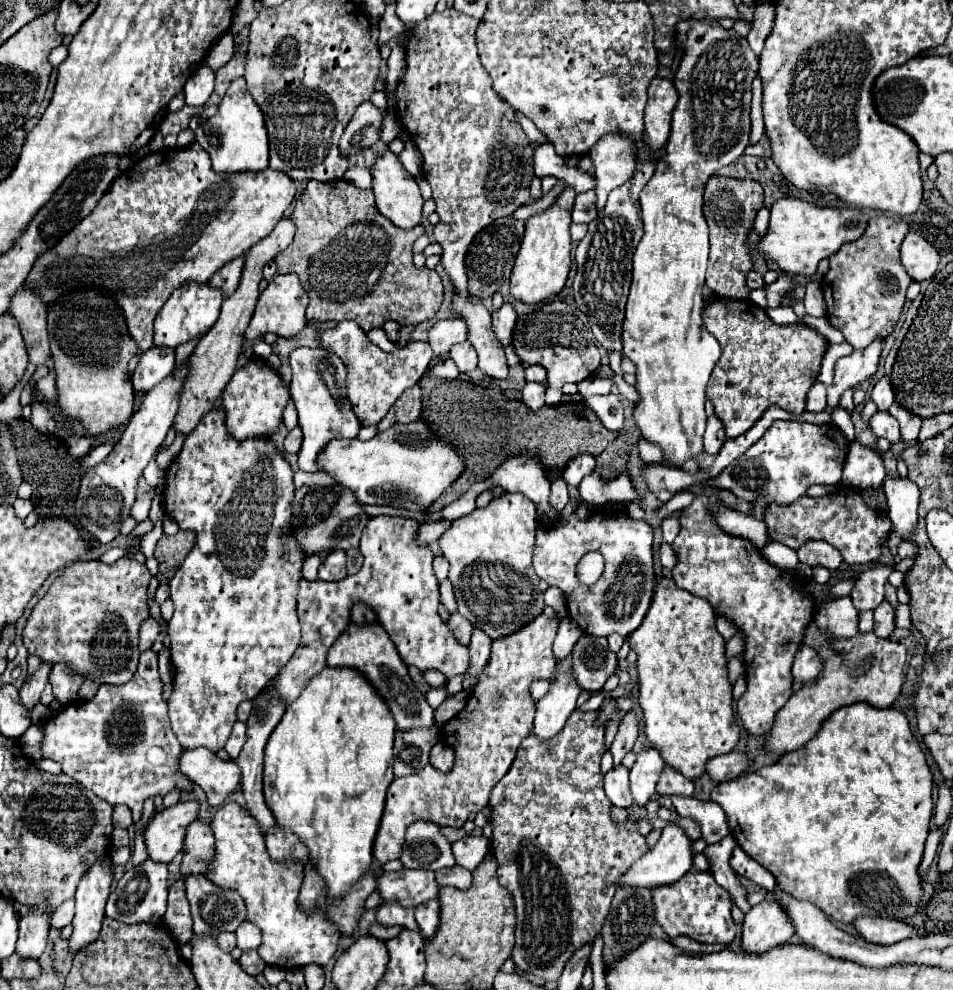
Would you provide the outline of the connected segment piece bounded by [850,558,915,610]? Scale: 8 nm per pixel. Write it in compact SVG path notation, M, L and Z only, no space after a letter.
M915 558L903 559L899 564L891 567L876 565L866 569L854 583L854 589L850 593L850 599L858 610L873 610L877 608L885 596L885 585L888 575L892 571L900 571L906 574L914 564Z

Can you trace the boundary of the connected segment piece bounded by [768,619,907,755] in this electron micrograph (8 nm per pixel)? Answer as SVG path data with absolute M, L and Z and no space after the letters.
M812 619L810 627L806 627L806 639L802 639L808 647L822 655L826 667L822 667L822 675L804 683L790 701L778 711L774 727L768 735L768 751L774 755L784 755L804 747L822 727L822 723L834 713L836 709L852 703L868 703L876 709L886 709L898 697L905 680L905 661L907 649L902 643L894 643L890 639L878 639L872 631L844 639L834 637L826 629L820 629L818 623Z

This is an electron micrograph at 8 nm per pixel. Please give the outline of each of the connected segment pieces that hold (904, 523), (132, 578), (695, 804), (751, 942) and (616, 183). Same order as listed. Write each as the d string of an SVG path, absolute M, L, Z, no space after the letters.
M886 475L882 487L888 499L888 513L894 523L894 531L900 537L914 533L918 521L918 485L904 477Z
M122 557L112 565L102 561L76 561L52 583L50 591L34 607L24 629L24 647L50 663L68 663L86 679L122 685L138 667L138 629L150 615L146 589L150 583L146 565L134 557Z
M674 795L670 799L682 817L690 817L702 825L702 839L706 843L718 843L720 839L730 835L722 807L714 805L712 801L696 801L684 795Z
M766 899L758 905L754 905L744 919L744 931L742 931L742 949L750 953L764 953L772 947L784 945L794 937L794 923L790 923L790 915L782 911L782 903L776 899Z
M622 133L606 135L590 149L590 157L596 177L596 207L602 209L610 191L624 185L636 171L638 159L634 157L634 139Z

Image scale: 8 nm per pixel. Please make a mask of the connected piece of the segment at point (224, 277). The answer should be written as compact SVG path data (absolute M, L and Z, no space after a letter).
M240 255L238 259L232 259L230 263L226 263L226 267L222 267L222 269L218 271L218 275L212 275L210 285L222 289L222 293L224 293L226 297L230 297L230 295L236 291L238 283L240 283L242 267L244 267L244 255Z

